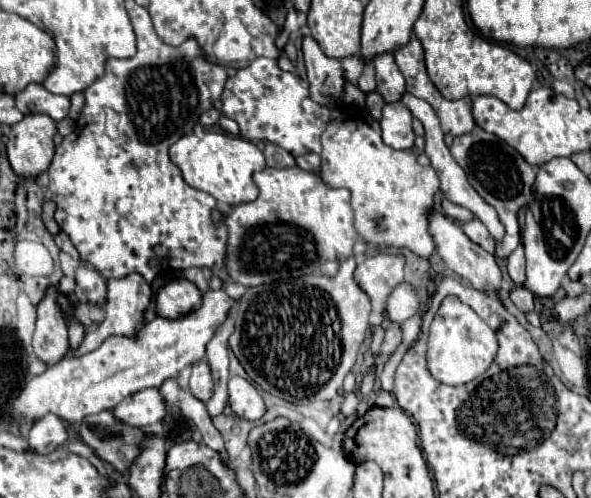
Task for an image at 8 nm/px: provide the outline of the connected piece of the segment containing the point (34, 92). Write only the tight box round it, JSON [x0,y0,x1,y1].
[17,83,69,121]

